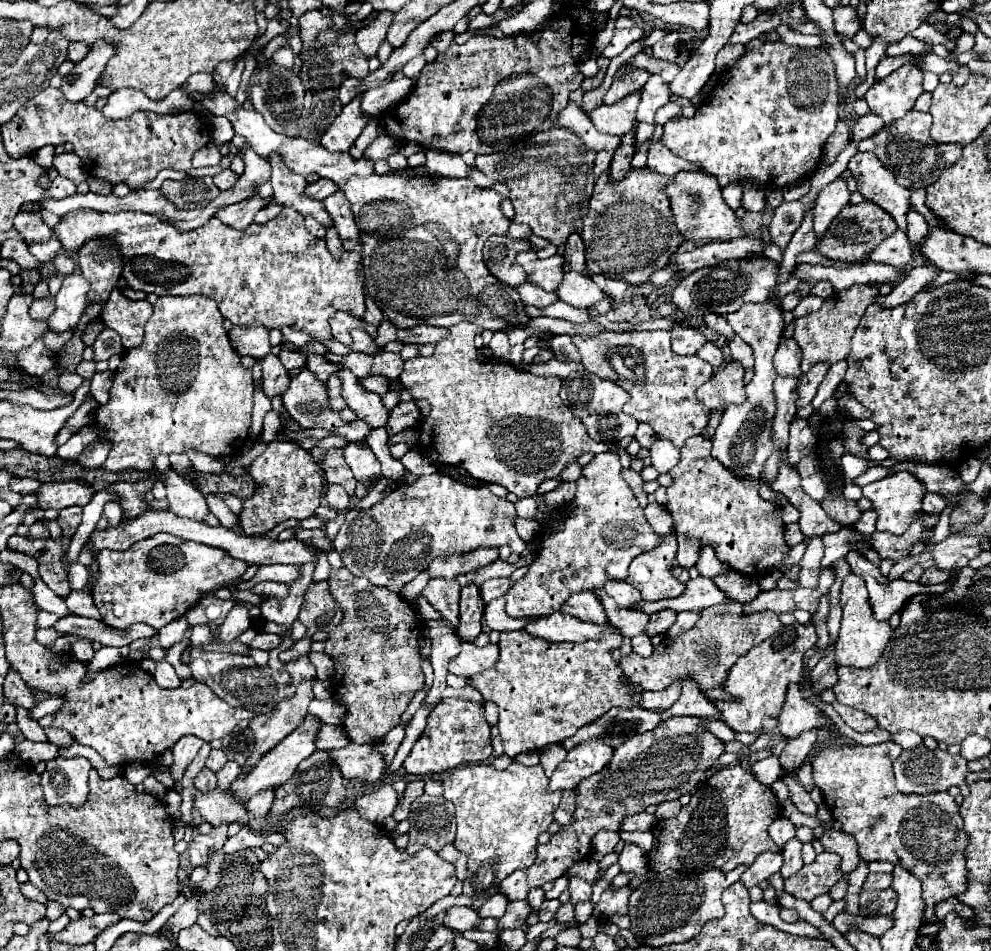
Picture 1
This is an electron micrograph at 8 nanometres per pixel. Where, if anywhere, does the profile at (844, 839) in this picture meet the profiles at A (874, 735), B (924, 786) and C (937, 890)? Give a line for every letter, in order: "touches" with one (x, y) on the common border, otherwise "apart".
A: apart
B: apart
C: touches (856, 842)

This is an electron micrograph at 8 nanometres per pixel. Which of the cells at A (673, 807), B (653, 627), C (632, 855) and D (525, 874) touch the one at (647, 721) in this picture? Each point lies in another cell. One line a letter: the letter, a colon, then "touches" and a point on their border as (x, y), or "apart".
A: apart
B: apart
C: apart
D: touches (636, 734)

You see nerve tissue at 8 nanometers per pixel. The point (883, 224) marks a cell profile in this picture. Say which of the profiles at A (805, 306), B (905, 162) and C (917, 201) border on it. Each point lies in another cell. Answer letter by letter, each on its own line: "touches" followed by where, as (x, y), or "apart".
A: apart
B: apart
C: apart

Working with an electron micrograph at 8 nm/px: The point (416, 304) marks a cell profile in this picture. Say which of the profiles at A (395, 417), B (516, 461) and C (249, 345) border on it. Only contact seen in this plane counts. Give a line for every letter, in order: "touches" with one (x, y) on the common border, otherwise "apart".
A: apart
B: touches (462, 320)
C: apart

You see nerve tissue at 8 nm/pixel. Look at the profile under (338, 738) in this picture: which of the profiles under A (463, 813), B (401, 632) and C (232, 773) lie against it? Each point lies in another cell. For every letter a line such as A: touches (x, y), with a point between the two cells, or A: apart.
A: apart
B: touches (346, 732)
C: apart

